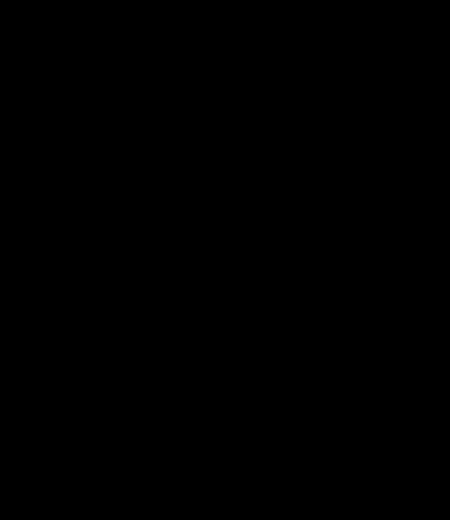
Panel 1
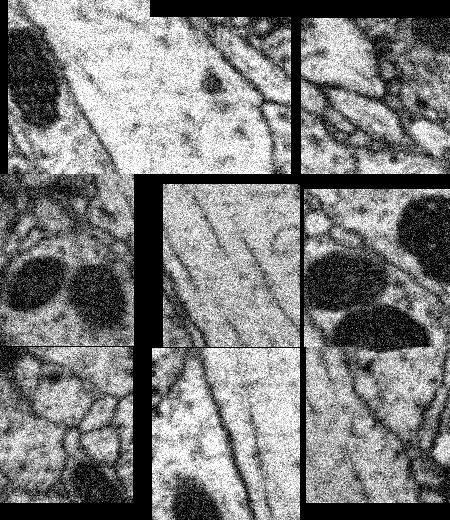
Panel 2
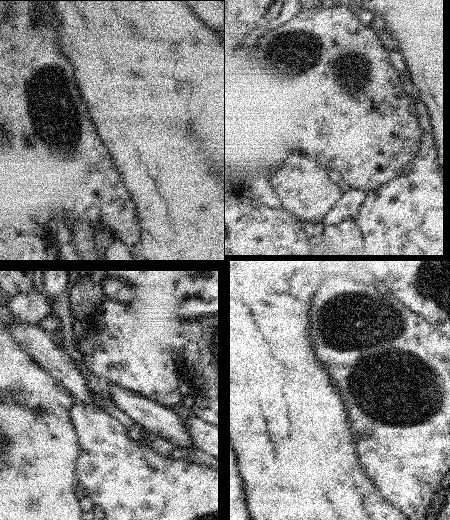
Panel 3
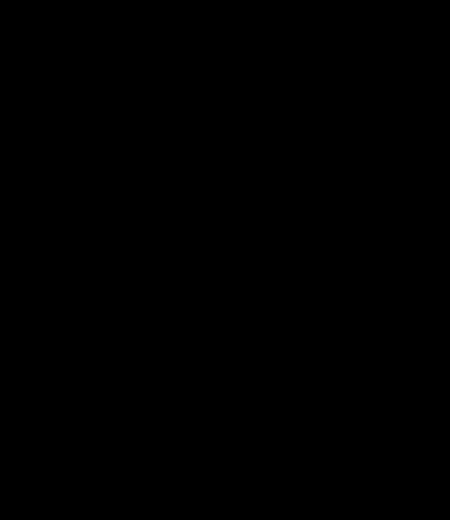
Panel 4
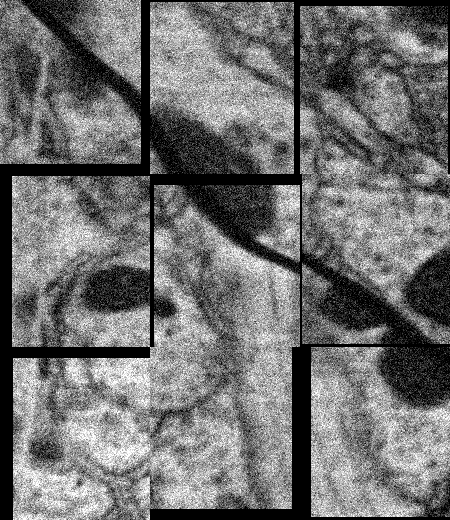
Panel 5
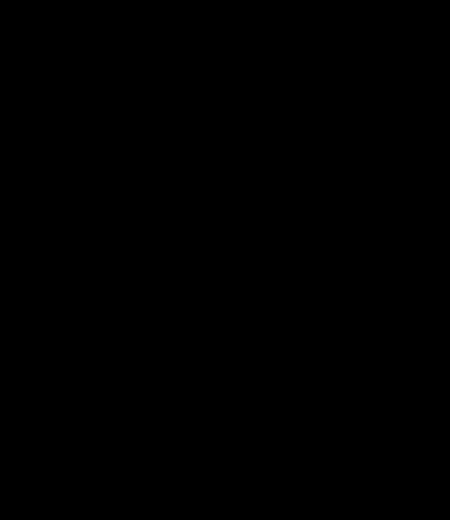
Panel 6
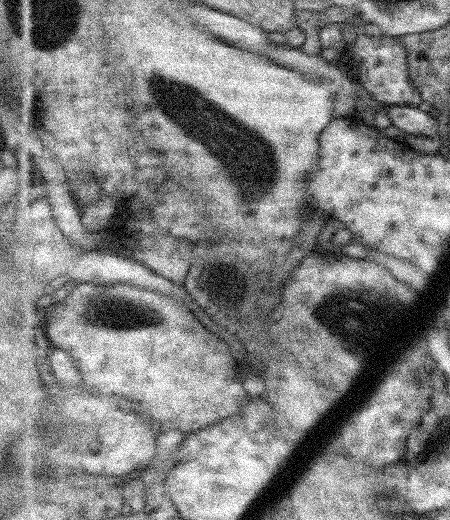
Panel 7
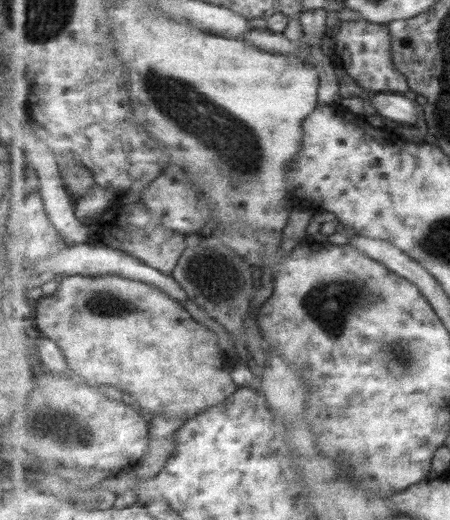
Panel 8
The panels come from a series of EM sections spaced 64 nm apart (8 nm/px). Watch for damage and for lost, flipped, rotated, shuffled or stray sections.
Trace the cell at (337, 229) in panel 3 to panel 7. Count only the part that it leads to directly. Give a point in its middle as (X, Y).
(160, 508)

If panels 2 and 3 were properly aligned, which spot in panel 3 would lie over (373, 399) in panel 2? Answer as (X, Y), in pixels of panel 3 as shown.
(382, 474)

